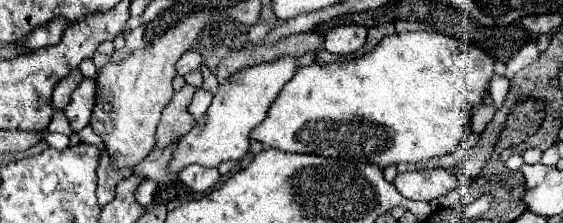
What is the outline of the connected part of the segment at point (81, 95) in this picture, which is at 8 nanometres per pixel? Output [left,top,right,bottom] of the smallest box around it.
[63,78,95,132]

